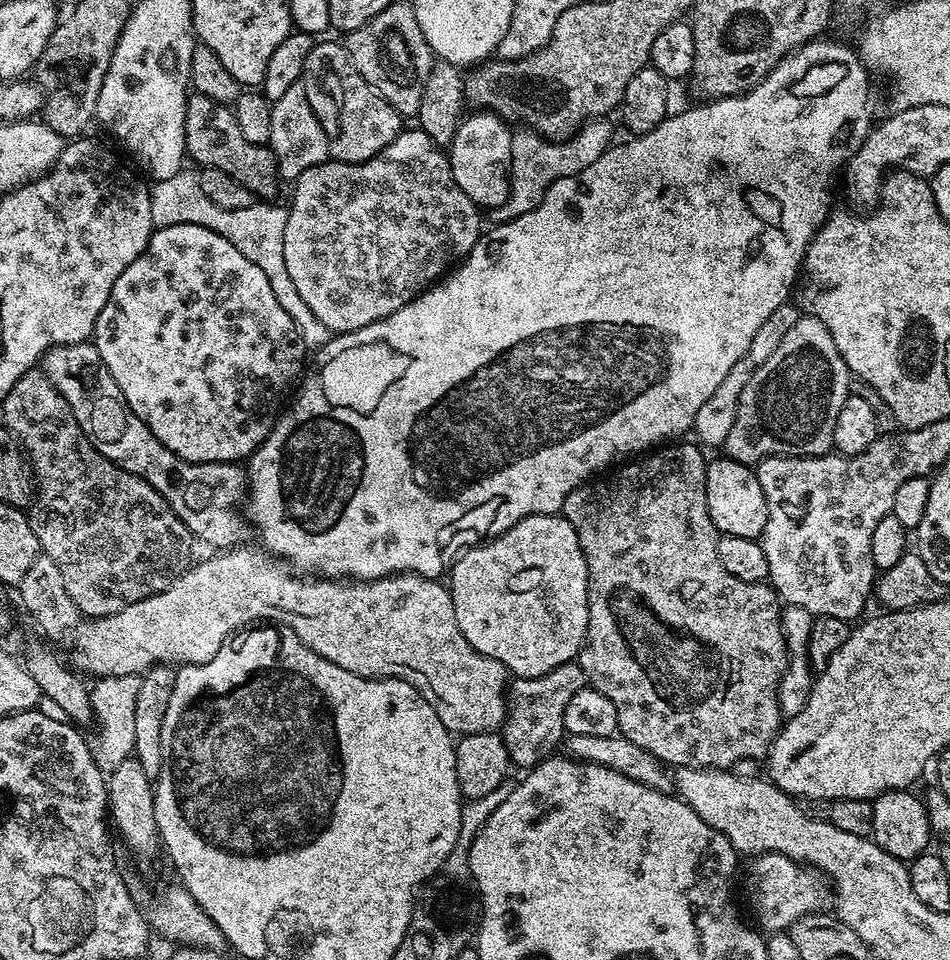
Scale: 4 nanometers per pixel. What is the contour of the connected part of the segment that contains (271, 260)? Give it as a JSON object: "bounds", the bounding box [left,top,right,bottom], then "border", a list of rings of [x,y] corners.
{"bounds":[150,170,325,338],"border":[[[182,170],[174,174],[174,178],[157,180],[151,185],[150,214],[153,225],[165,228],[175,224],[197,224],[214,230],[214,234],[222,234],[222,238],[234,242],[234,246],[238,246],[238,250],[242,250],[242,254],[246,254],[246,258],[250,258],[250,262],[254,262],[254,266],[258,266],[258,270],[262,270],[262,274],[270,278],[274,298],[282,302],[282,310],[286,310],[286,314],[294,318],[305,337],[311,338],[315,332],[323,333],[325,329],[322,322],[318,322],[318,318],[314,318],[314,310],[310,310],[310,306],[302,302],[302,294],[294,290],[294,282],[290,282],[290,273],[286,270],[284,231],[288,221],[288,208],[272,204],[276,202],[254,202],[249,208],[242,210],[222,210],[222,206],[214,206],[214,202],[210,202],[206,194],[202,194],[199,175],[195,171],[188,171]]]}

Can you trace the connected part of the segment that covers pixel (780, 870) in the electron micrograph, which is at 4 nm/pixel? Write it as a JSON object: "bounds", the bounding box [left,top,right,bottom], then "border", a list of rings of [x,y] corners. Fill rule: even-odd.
{"bounds":[748,852,830,933],"border":[[[777,852],[763,853],[753,860],[756,861],[748,868],[748,896],[761,929],[768,928],[769,933],[782,932],[791,929],[798,918],[809,916],[811,912],[824,912],[827,904],[829,907],[830,888],[817,869]]]}

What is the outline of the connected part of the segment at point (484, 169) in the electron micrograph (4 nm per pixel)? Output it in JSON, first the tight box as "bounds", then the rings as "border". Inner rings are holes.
{"bounds":[447,110,513,210],"border":[[[480,110],[472,115],[476,116],[469,115],[458,126],[447,157],[454,182],[458,182],[458,190],[462,190],[462,194],[466,194],[466,198],[473,200],[481,209],[491,210],[502,206],[508,197],[513,129],[490,111]]]}

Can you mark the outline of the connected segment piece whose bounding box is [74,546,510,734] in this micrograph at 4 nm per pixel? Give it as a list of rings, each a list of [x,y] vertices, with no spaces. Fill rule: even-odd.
[[[237,546],[231,550],[221,551],[216,554],[213,560],[204,560],[201,564],[199,562],[193,563],[188,571],[181,574],[166,590],[162,590],[150,598],[142,598],[142,602],[134,602],[134,606],[126,606],[126,610],[122,610],[118,614],[98,616],[81,623],[74,632],[77,664],[75,664],[75,667],[81,673],[89,672],[92,678],[99,678],[105,676],[140,676],[148,669],[157,666],[201,664],[210,658],[214,658],[214,654],[218,654],[220,647],[229,638],[235,636],[237,632],[255,625],[257,622],[271,622],[277,626],[294,630],[294,634],[298,634],[298,638],[307,648],[314,650],[314,654],[334,662],[334,666],[342,666],[342,670],[350,670],[354,674],[369,678],[406,681],[410,686],[414,686],[420,691],[422,698],[426,698],[426,702],[430,702],[430,706],[434,710],[434,714],[438,714],[442,726],[446,726],[448,731],[453,734],[490,732],[503,725],[506,715],[506,685],[509,683],[510,673],[508,669],[502,666],[502,662],[484,656],[478,650],[474,650],[474,646],[470,646],[470,642],[466,642],[466,638],[462,634],[462,630],[458,630],[458,622],[454,618],[454,602],[452,601],[451,591],[445,585],[443,588],[443,583],[440,580],[426,580],[424,577],[415,574],[383,576],[380,580],[366,580],[363,582],[349,582],[344,578],[305,578],[293,571],[285,561],[263,550],[254,552],[252,549],[244,547]]]

